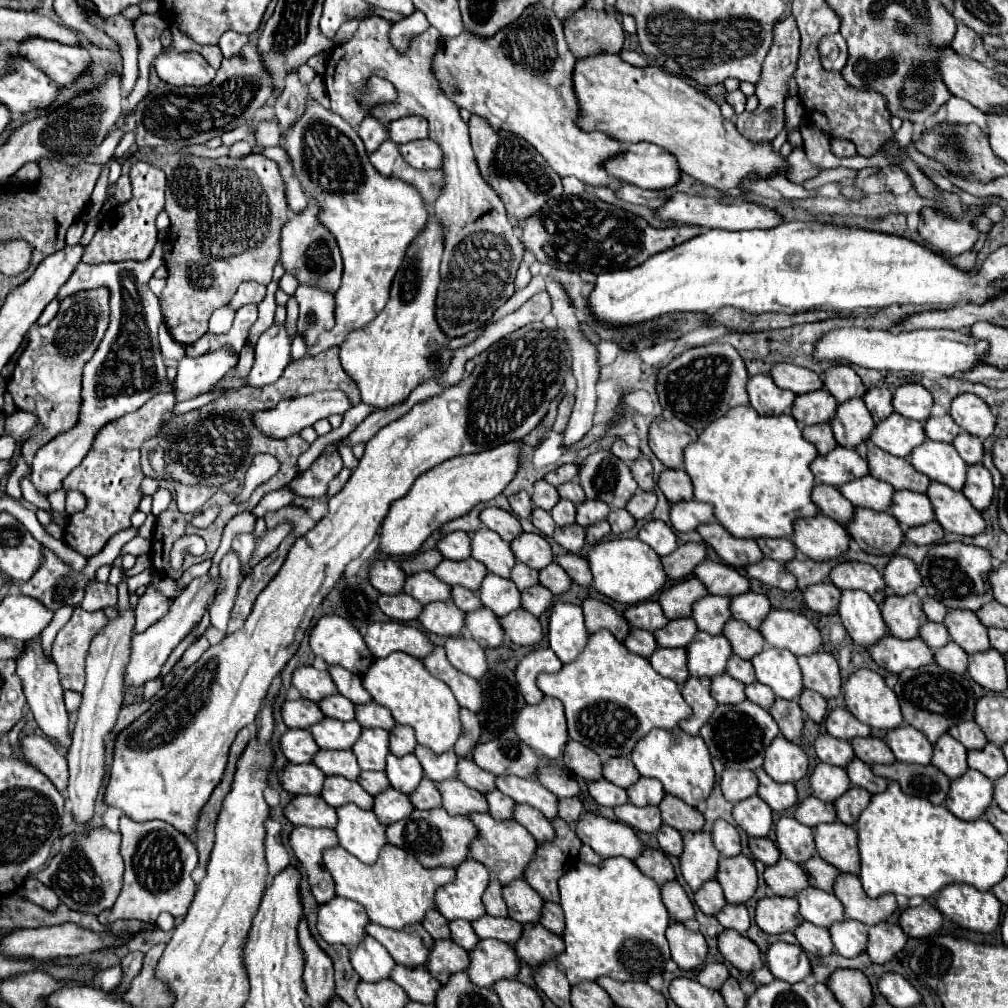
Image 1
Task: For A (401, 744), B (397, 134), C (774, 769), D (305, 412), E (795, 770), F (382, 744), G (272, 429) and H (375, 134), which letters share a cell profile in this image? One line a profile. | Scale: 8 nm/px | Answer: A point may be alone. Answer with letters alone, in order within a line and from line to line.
A
B
C E
D G
F
H

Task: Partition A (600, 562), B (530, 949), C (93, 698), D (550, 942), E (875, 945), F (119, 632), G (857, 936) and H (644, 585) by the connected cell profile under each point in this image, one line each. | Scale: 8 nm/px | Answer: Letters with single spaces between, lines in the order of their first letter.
A H
B D
C F
E
G

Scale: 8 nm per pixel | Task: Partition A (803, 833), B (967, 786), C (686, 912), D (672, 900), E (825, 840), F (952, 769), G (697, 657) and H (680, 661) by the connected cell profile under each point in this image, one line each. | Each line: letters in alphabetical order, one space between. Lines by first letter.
A
B
C D
E
F
G
H

